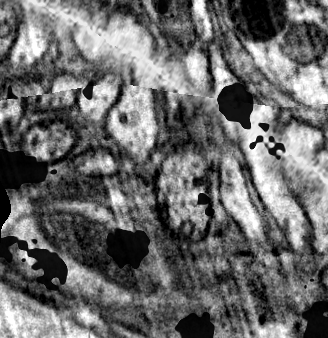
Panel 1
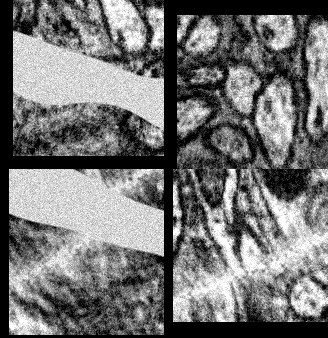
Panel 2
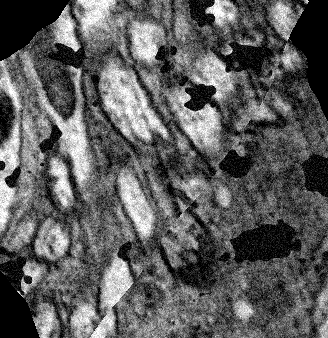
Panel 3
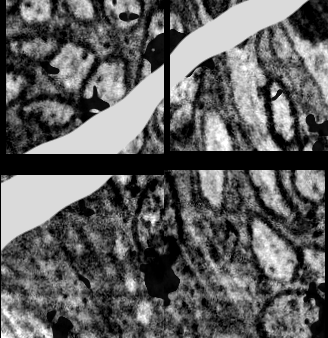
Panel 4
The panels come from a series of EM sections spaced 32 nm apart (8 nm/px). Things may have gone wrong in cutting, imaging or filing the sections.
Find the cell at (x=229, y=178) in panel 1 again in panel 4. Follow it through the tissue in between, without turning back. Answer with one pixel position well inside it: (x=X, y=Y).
(x=218, y=146)

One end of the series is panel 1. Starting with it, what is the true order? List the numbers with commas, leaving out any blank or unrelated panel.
1, 2, 3, 4

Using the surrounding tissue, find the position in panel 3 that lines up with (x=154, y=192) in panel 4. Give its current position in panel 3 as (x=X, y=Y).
(x=195, y=184)

